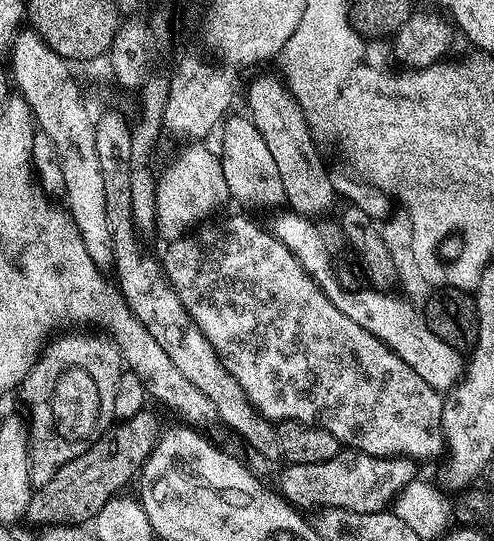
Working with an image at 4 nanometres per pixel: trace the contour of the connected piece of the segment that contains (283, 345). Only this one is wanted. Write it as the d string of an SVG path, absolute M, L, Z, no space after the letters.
M234 215L231 219L221 219L207 221L183 239L167 242L165 244L166 252L161 252L160 262L176 297L180 297L180 301L186 312L191 315L192 321L196 323L204 337L211 342L212 349L218 354L224 369L240 383L240 388L244 389L248 400L259 414L271 421L291 419L297 423L308 423L311 427L324 429L328 433L332 433L332 437L336 437L343 448L354 453L379 457L401 457L413 461L438 459L441 455L443 458L447 448L442 428L443 396L440 392L428 385L419 374L414 373L400 357L390 351L371 333L365 332L351 319L344 317L344 313L340 313L340 309L336 309L336 305L332 305L332 301L328 301L326 294L316 286L308 272L300 265L300 261L296 261L293 253L263 226L262 228L257 227L252 220L245 219L242 215Z

